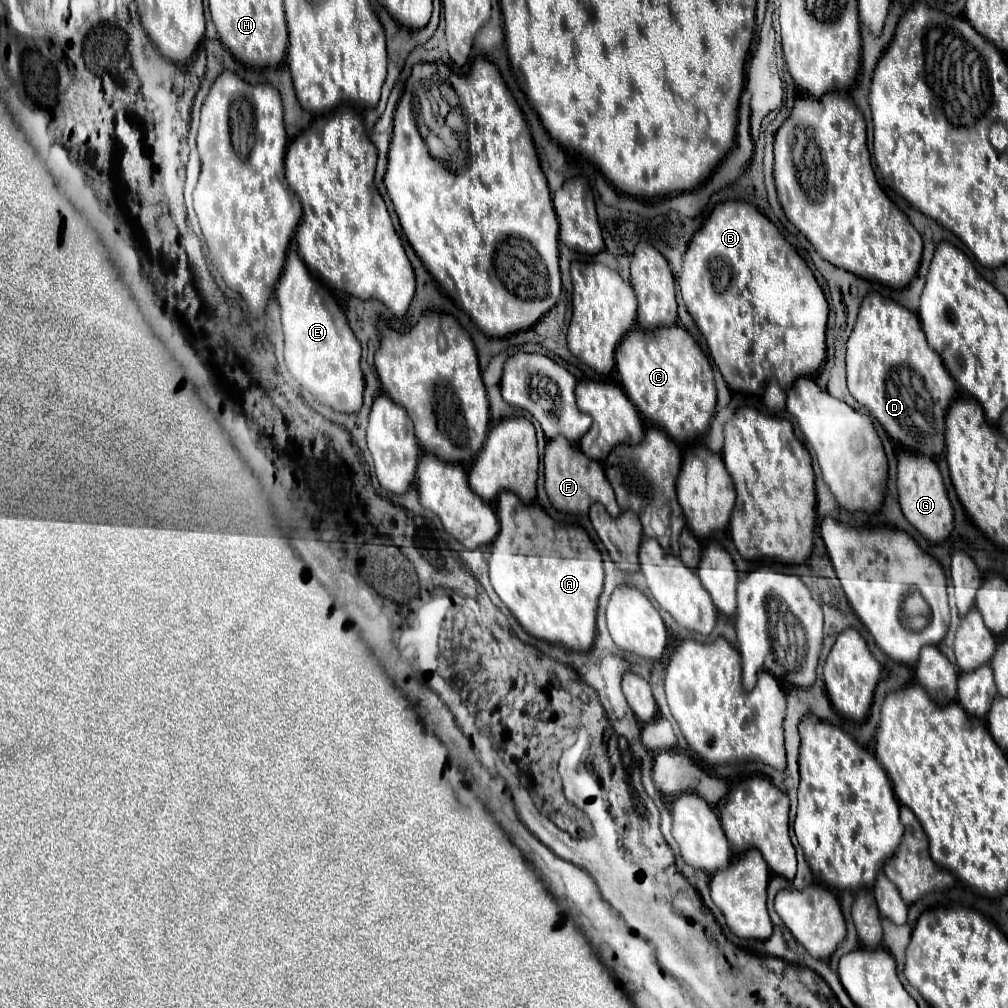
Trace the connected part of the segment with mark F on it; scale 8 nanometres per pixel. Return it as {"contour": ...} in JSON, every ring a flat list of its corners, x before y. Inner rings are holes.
{"contour":[[556,437,546,445,544,455,544,473,546,473,546,493,554,509,562,513,588,513,588,507,594,503,590,491,590,467,592,459,586,459,578,447,568,443,564,437]]}

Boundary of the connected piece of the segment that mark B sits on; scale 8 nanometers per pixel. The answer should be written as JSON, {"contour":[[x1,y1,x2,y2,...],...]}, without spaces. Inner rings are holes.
{"contour":[[726,201,718,205,704,227,694,233,682,261,680,295,708,343,712,361,734,391,762,393,772,375,782,389,790,389,794,379,816,373,826,359,828,303,824,291,778,227,750,203]]}

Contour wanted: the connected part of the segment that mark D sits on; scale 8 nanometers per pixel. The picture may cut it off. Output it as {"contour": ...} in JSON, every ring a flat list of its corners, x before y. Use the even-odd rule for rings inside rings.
{"contour":[[868,293,848,337,846,363,850,395,894,441,926,457,938,457,944,451,944,415,956,395,956,381,926,343,918,315,878,293]]}

